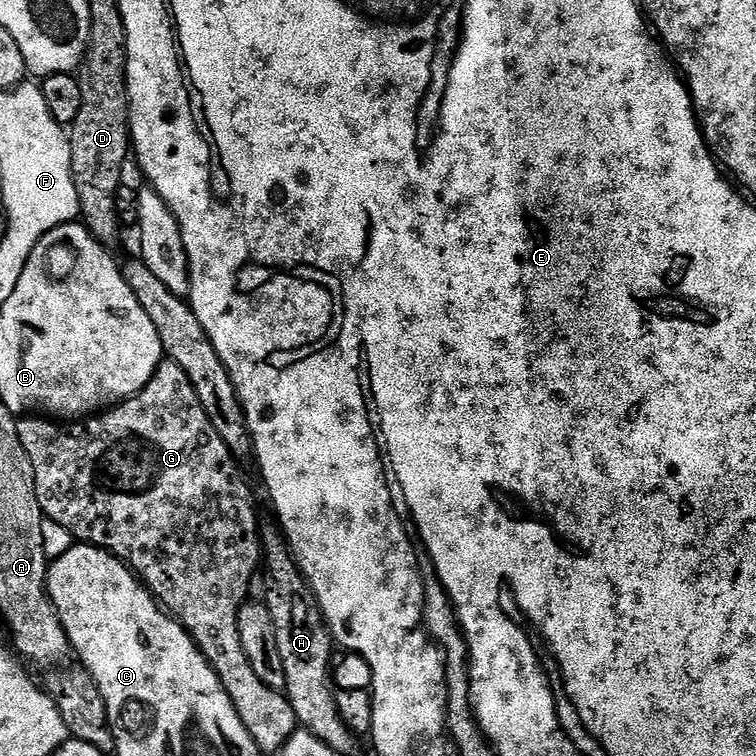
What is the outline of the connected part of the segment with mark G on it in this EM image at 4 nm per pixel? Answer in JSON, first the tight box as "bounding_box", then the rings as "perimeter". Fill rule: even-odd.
{"bounding_box":[16,359,298,753],"perimeter":[[[165,359],[156,367],[156,372],[142,386],[142,390],[135,392],[129,400],[124,400],[115,408],[109,408],[99,414],[93,414],[79,422],[57,422],[52,418],[37,418],[28,414],[17,419],[16,429],[18,438],[22,442],[22,450],[30,458],[30,466],[34,466],[34,478],[36,479],[36,493],[40,509],[45,517],[58,526],[66,526],[70,530],[73,541],[92,544],[96,548],[108,551],[136,573],[136,579],[144,585],[152,594],[152,599],[159,602],[164,611],[175,616],[176,621],[183,626],[193,642],[200,648],[200,652],[210,662],[210,666],[218,674],[226,694],[230,694],[230,702],[234,702],[234,710],[238,710],[238,718],[242,718],[242,726],[250,730],[250,738],[260,747],[261,753],[279,753],[285,742],[298,730],[294,706],[290,706],[287,695],[284,692],[275,692],[266,682],[258,679],[254,669],[250,667],[250,658],[246,658],[246,650],[242,650],[242,638],[238,638],[238,614],[240,608],[248,600],[247,587],[250,586],[250,578],[262,564],[262,549],[260,547],[260,533],[256,524],[256,500],[252,497],[252,488],[248,485],[246,477],[240,473],[237,457],[222,442],[218,430],[206,418],[206,410],[202,410],[202,402],[198,402],[198,394],[194,394],[194,386],[190,386],[190,378],[186,378],[186,370],[175,364],[173,360]]]}

